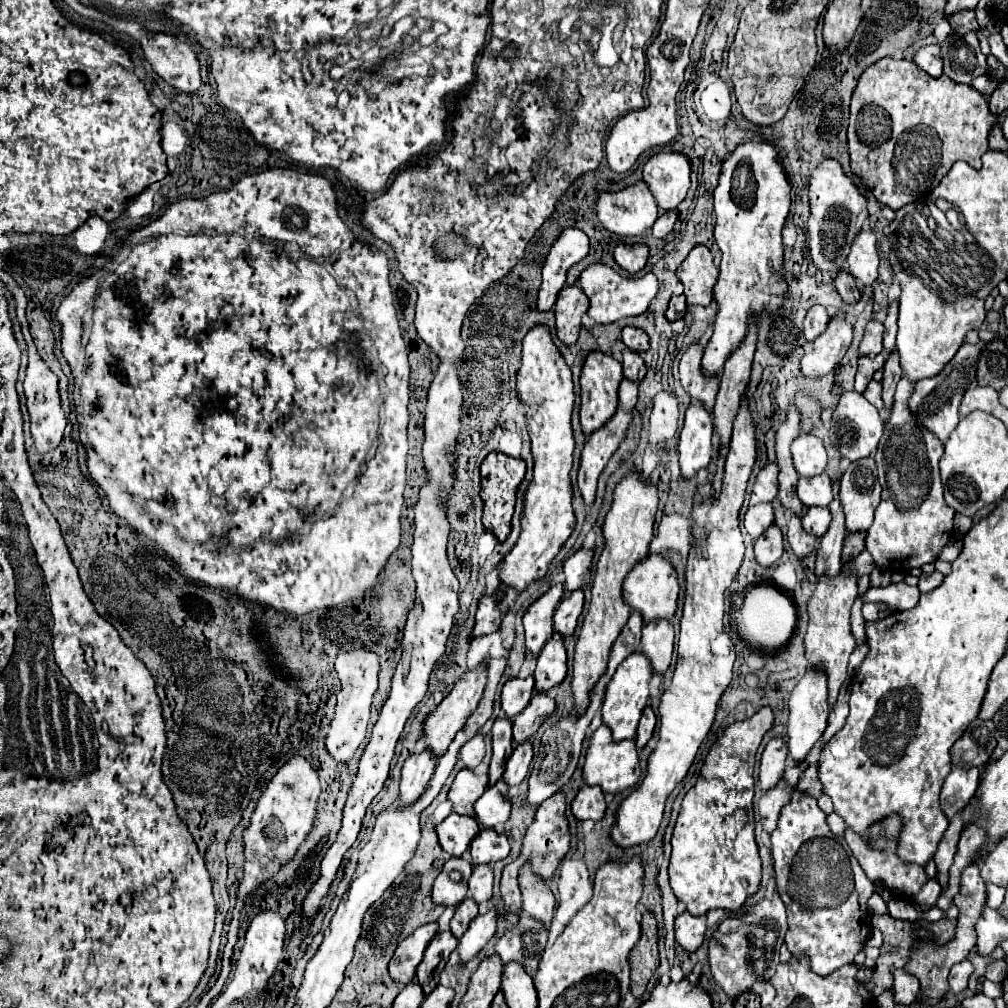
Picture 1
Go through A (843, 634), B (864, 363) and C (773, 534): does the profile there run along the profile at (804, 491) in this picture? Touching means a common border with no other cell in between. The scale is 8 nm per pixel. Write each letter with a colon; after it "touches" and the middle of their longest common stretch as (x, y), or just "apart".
A: apart
B: apart
C: apart

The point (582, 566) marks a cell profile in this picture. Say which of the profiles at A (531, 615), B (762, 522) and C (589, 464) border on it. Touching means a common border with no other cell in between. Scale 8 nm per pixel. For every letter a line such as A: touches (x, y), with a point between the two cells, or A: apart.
A: touches (563, 588)
B: apart
C: apart

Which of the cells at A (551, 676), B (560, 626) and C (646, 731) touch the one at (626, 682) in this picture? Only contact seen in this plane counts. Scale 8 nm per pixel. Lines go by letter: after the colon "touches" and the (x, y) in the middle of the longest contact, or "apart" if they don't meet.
A: apart
B: apart
C: touches (639, 720)

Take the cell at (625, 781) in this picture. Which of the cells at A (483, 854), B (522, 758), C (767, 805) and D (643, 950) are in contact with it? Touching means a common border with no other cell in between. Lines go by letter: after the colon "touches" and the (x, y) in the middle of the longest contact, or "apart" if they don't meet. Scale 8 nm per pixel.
A: apart
B: apart
C: apart
D: apart

